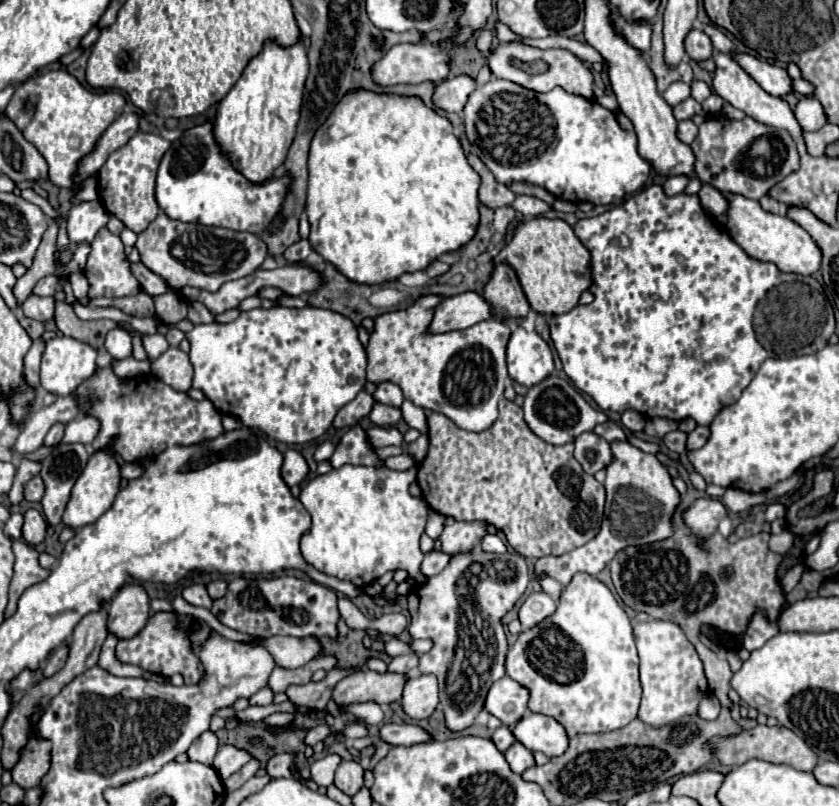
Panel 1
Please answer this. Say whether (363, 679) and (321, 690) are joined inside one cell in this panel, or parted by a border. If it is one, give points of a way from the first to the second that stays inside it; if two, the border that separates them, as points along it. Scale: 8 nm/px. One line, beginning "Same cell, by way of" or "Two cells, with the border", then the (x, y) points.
Two cells, with the border (331, 698), (331, 689), (334, 689), (334, 686), (340, 680), (342, 680), (343, 677), (348, 676), (348, 674), (351, 674), (353, 671)

